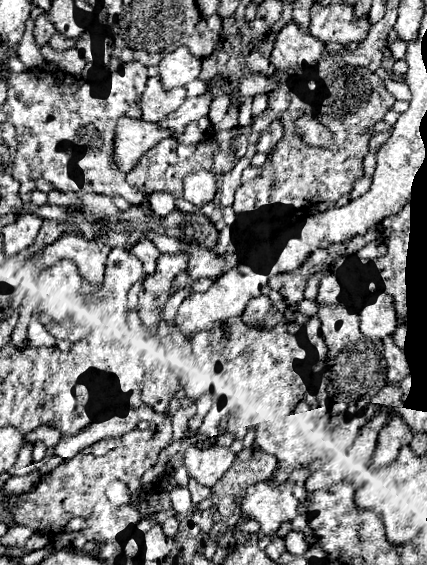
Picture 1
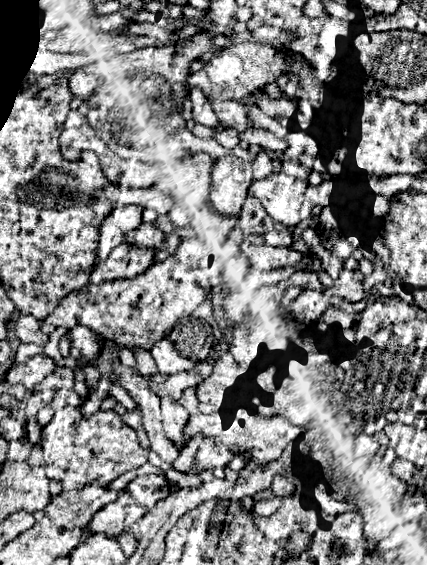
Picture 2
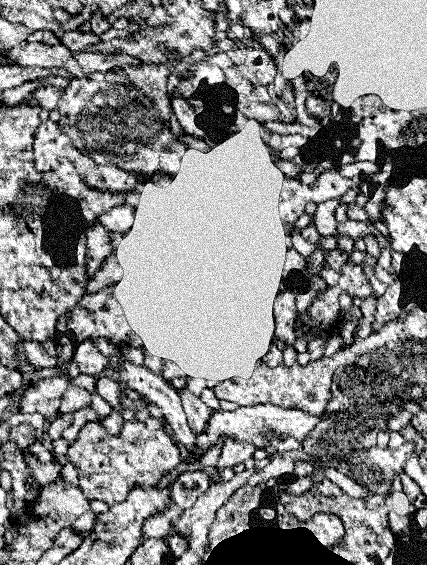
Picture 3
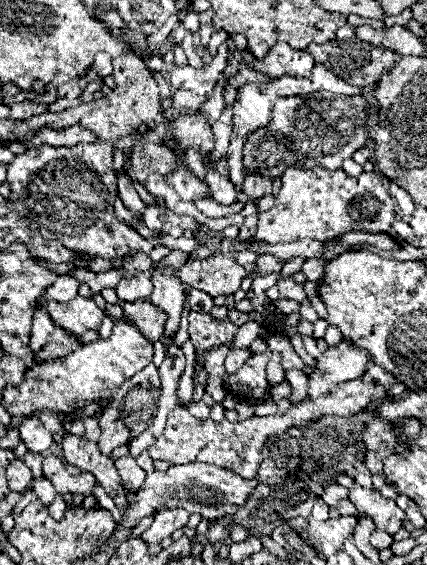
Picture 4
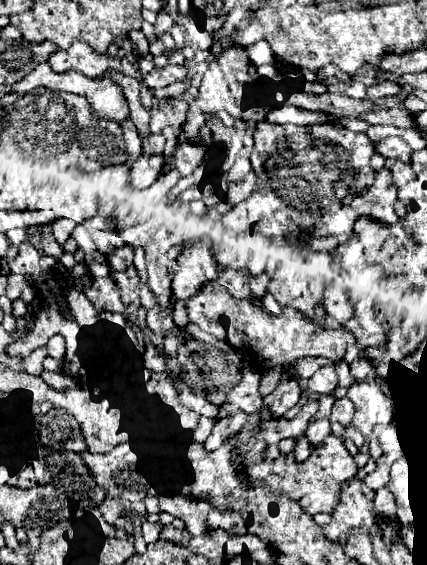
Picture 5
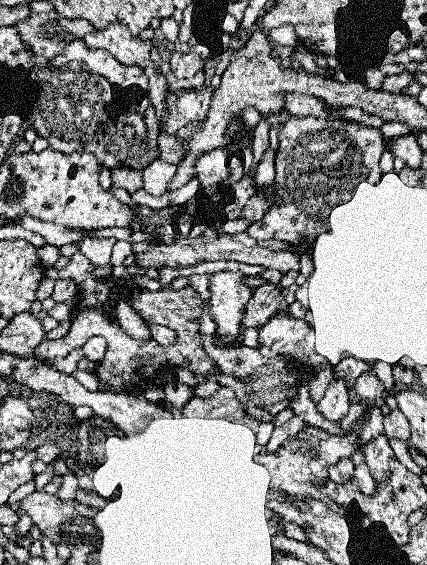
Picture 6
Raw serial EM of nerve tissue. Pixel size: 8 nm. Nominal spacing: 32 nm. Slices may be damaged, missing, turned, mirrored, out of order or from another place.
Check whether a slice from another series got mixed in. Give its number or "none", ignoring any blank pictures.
1

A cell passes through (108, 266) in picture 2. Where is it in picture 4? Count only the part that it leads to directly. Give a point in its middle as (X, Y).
(61, 345)

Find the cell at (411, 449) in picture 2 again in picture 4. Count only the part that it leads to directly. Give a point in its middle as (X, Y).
(389, 517)

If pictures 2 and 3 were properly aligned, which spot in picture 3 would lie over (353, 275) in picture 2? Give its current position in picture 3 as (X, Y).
(358, 267)

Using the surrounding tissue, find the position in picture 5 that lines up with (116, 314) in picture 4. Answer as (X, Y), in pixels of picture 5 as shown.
(256, 286)

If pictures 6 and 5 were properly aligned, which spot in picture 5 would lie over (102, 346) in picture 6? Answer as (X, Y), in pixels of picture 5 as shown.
(63, 344)

